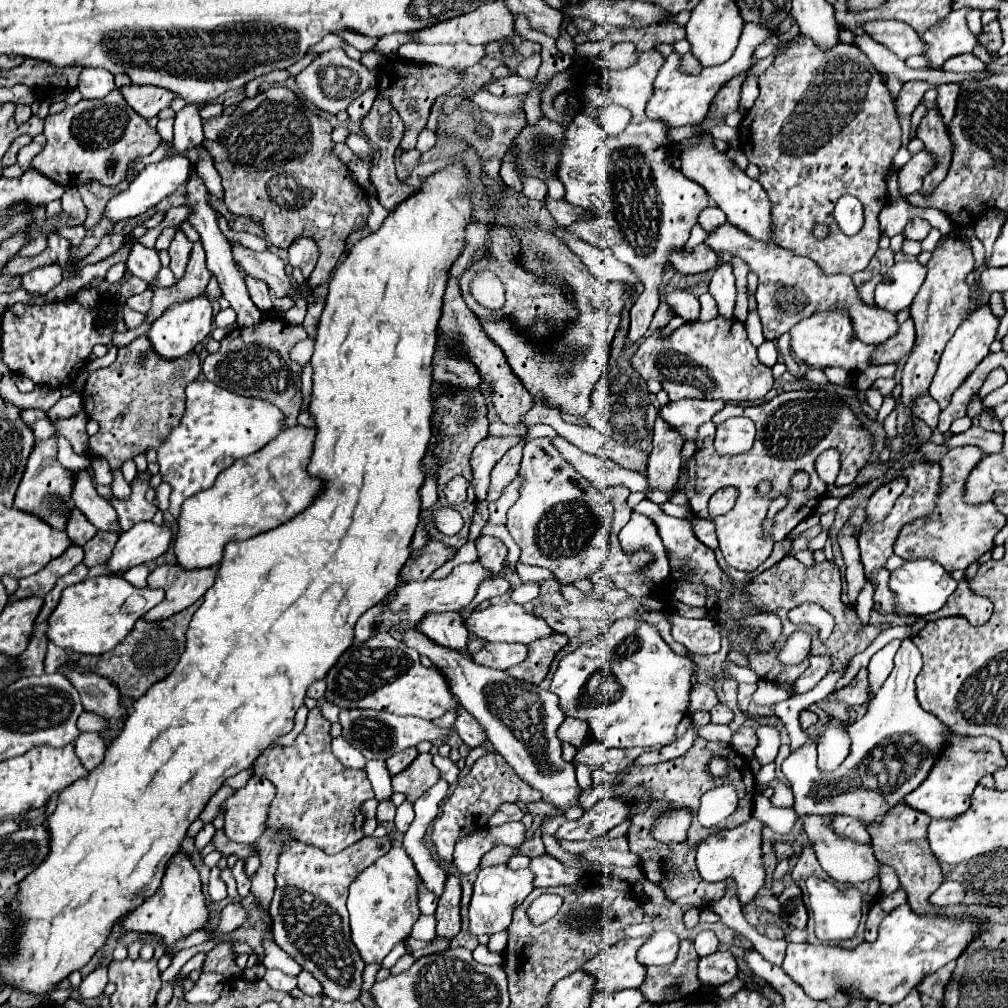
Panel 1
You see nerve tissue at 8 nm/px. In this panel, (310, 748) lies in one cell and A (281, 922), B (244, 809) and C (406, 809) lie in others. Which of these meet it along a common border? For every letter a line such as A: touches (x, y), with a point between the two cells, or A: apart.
A: touches (306, 843)
B: touches (268, 806)
C: apart

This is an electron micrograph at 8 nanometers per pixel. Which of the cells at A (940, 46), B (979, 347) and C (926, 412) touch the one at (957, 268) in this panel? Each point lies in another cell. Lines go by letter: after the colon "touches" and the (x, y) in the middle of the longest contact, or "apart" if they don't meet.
A: apart
B: touches (944, 350)
C: touches (913, 399)

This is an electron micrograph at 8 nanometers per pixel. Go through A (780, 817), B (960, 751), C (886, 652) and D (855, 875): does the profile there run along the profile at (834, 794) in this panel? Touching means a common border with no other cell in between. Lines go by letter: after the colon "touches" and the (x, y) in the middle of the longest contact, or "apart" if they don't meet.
A: touches (795, 812)
B: touches (931, 766)
C: touches (892, 669)
D: touches (810, 814)

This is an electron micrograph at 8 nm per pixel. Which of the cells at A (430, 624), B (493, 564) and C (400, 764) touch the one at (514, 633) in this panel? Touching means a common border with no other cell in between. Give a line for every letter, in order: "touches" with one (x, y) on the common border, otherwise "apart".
A: touches (465, 627)
B: apart
C: apart

